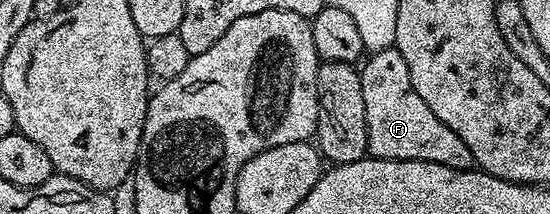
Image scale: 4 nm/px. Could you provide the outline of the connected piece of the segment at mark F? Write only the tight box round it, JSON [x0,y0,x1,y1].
[359,47,475,170]

